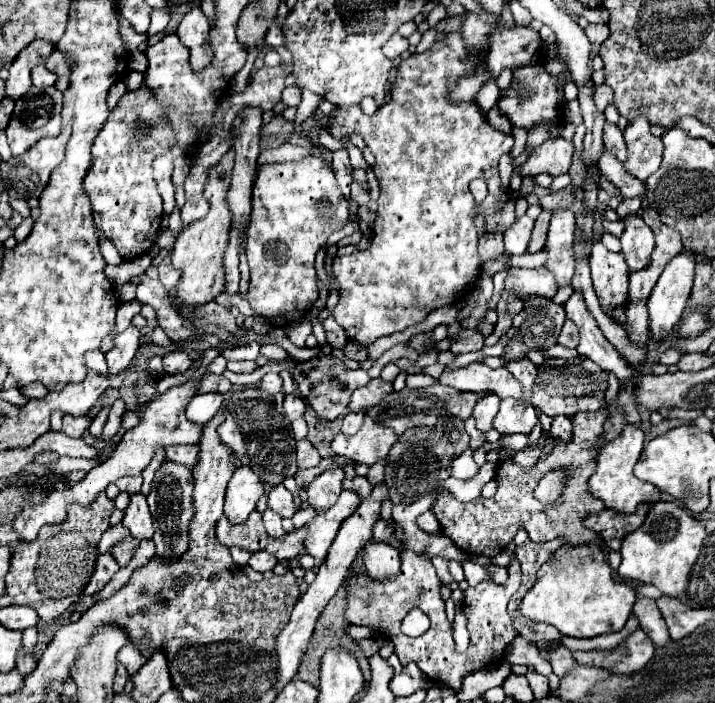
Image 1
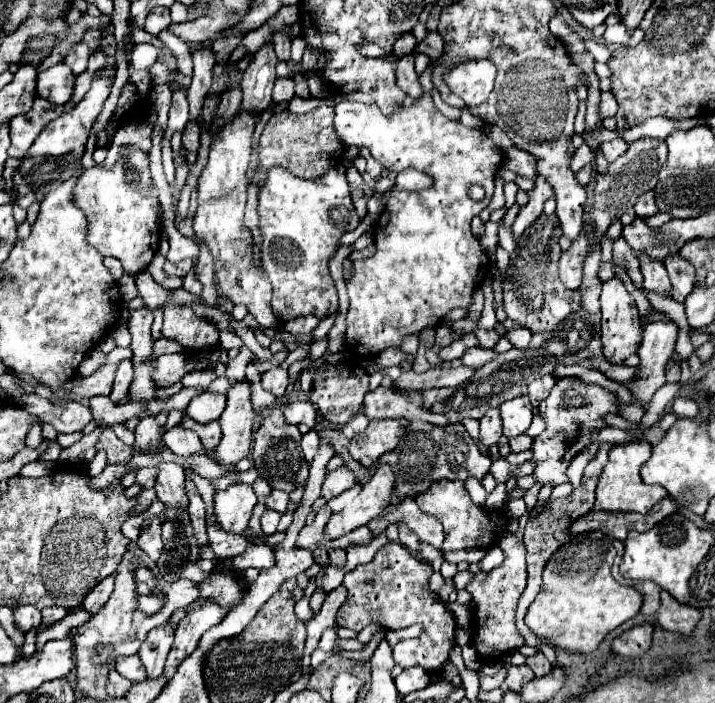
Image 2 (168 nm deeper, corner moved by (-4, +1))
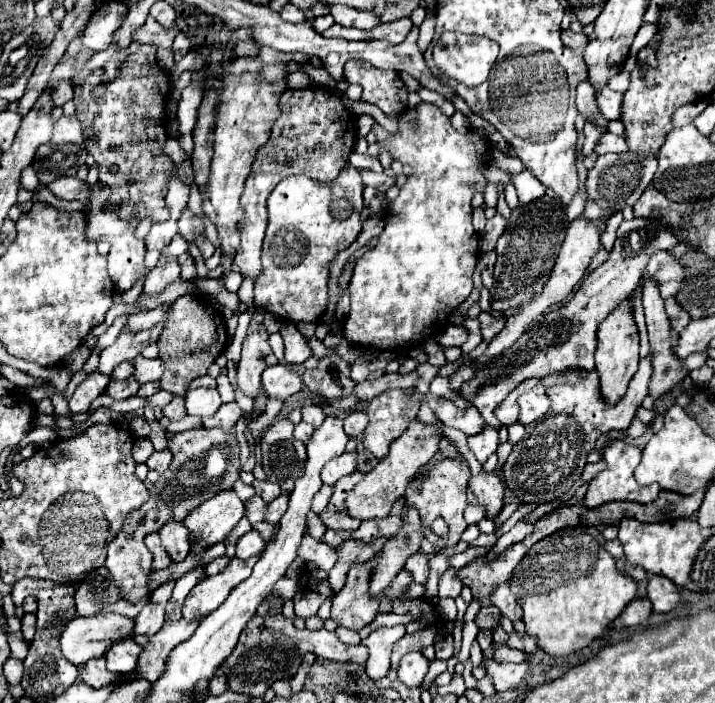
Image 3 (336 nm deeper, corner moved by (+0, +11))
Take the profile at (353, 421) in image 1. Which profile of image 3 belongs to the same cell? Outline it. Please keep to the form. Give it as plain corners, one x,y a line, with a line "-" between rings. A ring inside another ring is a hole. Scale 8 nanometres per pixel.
353,411
353,413
349,413
349,417
345,419
345,433
349,435
349,437
359,437
363,431
365,431
365,427
367,427
367,415
363,413
363,411

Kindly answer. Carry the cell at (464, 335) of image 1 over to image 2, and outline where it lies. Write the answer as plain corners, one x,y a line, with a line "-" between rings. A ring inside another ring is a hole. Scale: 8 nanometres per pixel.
479,329
479,347
491,349
499,341
499,333
495,329

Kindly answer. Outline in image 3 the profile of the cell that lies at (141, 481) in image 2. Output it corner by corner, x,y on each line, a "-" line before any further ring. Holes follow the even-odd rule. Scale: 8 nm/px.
163,449
163,451
155,451
149,459
147,459
147,467
157,471
157,473
163,473
171,463
171,453
169,449

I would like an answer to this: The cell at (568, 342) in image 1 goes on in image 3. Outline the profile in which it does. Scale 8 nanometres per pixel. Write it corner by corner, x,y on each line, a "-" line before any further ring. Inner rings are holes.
637,217
631,221
623,221
617,231
617,241
609,259
583,279
581,287
571,297
571,301
567,301
567,305
559,307
557,311
543,315
543,321
533,323
531,329
527,329
527,333
519,337
517,345
513,345
513,349
509,349
505,357
497,357
497,361
493,361
489,369
481,369
477,373
477,381
473,381
473,385
465,387
465,397
481,411
487,425
499,429
499,421
493,415
493,409
521,381
531,377
543,379
545,375
563,371
567,367
583,367
585,371
591,371
595,367
593,353
597,345
599,323
609,315
613,307
617,307
621,301
629,297
629,293
641,281
649,257
661,249
671,249
675,245
677,245
677,235
659,221
637,219
-
477,385
483,387
481,393
473,393

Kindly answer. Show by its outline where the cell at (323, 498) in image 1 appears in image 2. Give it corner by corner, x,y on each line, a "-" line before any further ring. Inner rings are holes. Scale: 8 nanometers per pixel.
339,467
331,473
327,473
325,481
323,481
323,489
321,489
321,495
325,499
333,499
337,495
341,495
345,489
353,487
355,485
355,475
353,471
349,471
347,467

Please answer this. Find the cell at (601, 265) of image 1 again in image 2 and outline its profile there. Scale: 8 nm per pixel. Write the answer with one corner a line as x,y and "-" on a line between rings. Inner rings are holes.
615,275
613,279
603,283
603,291
601,291
601,341
603,341
603,355
607,357
607,361
621,365
629,355
633,355
639,347
641,341
641,327
637,323
639,311
637,305
633,301
633,297
629,295
629,291
625,289
623,281

